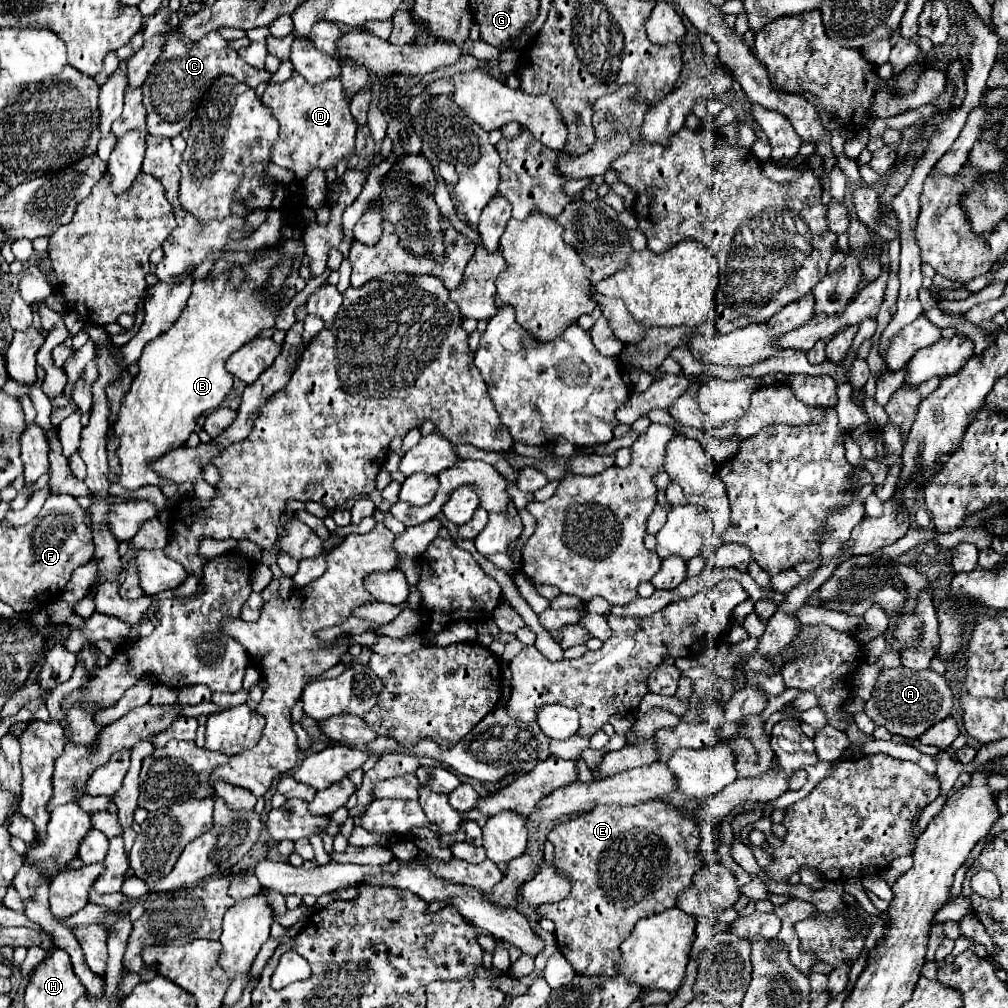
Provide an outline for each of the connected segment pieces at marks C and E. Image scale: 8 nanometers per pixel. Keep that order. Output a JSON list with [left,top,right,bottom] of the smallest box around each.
[[143,32,273,138],[537,800,703,978]]

